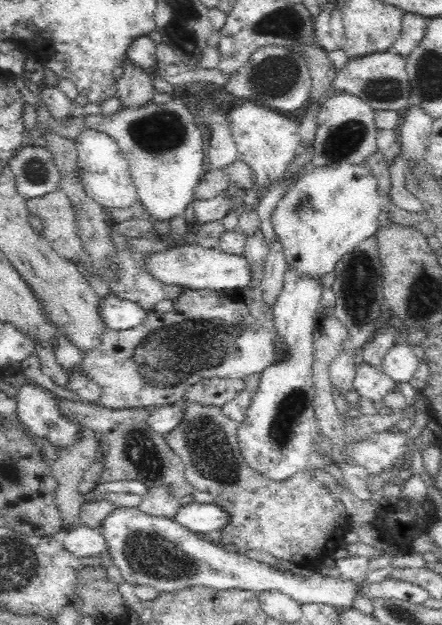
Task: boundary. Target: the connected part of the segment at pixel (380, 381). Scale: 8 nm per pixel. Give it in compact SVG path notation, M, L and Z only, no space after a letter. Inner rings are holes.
M366 363L357 366L353 390L357 391L361 398L380 404L389 391L394 389L397 389L397 383L379 369Z

